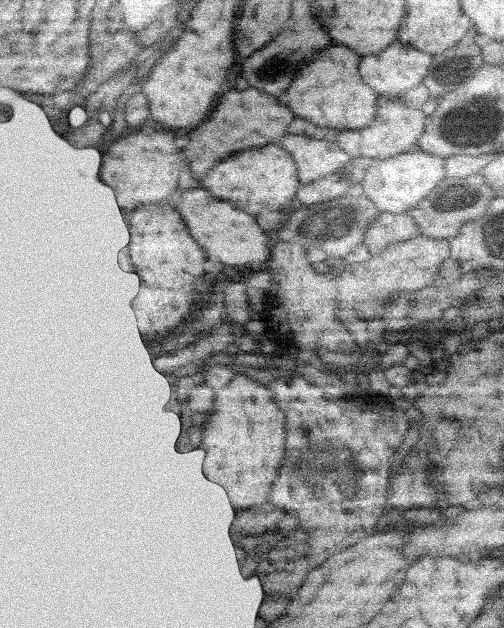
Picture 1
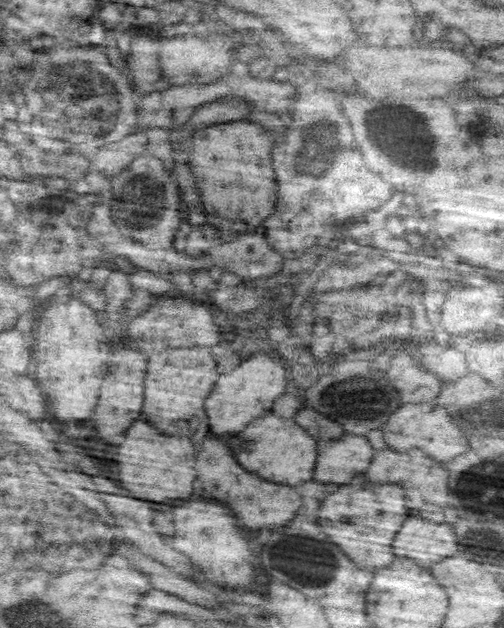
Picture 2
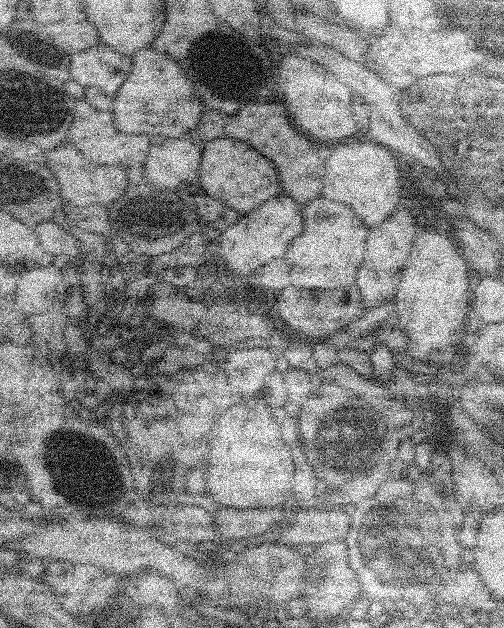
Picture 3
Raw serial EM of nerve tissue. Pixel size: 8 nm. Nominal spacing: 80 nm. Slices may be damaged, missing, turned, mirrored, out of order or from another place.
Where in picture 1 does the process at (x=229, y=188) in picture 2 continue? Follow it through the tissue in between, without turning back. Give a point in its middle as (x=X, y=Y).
(x=245, y=441)

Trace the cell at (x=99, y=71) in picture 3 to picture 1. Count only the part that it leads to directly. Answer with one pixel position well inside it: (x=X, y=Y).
(x=391, y=72)

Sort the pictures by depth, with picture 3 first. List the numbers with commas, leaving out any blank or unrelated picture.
3, 2, 1

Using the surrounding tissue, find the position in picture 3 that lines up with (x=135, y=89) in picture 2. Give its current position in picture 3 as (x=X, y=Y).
(x=342, y=550)

